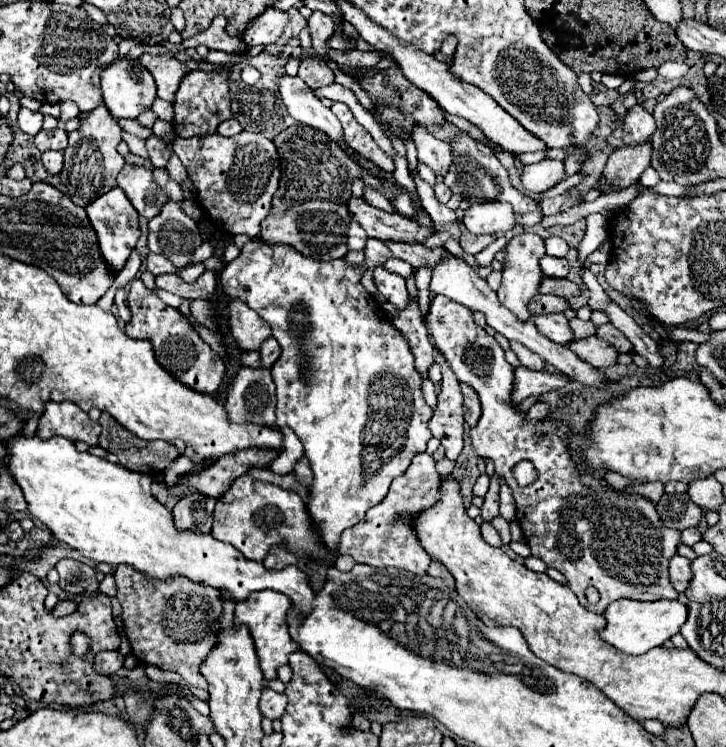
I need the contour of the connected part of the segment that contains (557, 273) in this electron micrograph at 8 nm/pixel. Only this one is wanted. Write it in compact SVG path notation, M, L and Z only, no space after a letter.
M545 256L545 258L541 258L541 270L549 278L567 278L567 274L569 274L569 262L565 258Z

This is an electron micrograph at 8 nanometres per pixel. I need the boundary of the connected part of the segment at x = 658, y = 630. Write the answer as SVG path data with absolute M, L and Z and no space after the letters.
M617 600L605 610L607 628L601 630L601 638L625 654L645 654L647 650L661 646L687 620L687 606L679 600L655 600L655 602L637 602L637 600Z

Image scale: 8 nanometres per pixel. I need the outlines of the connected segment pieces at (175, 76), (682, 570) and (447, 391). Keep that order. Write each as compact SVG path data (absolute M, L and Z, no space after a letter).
M145 52L141 56L141 64L153 74L157 82L157 96L167 102L173 102L183 76L189 72L187 64L177 60L173 52L163 52L163 54Z
M679 554L671 558L669 562L669 576L671 582L675 586L677 592L685 592L689 582L693 580L693 572L691 572L691 562L687 558L681 558Z
M437 354L435 360L441 366L443 382L441 382L439 404L435 408L431 422L429 422L429 430L431 430L433 437L445 446L445 456L449 460L455 460L463 450L463 426L465 426L465 422L463 422L463 396L461 396L459 380L455 378L447 360L441 354Z

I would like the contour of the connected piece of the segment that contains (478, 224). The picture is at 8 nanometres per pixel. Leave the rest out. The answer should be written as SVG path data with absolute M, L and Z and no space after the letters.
M477 202L465 210L465 226L473 234L501 234L517 226L515 212L507 202Z

